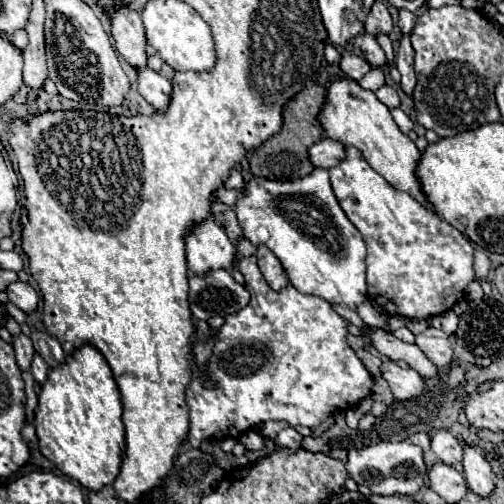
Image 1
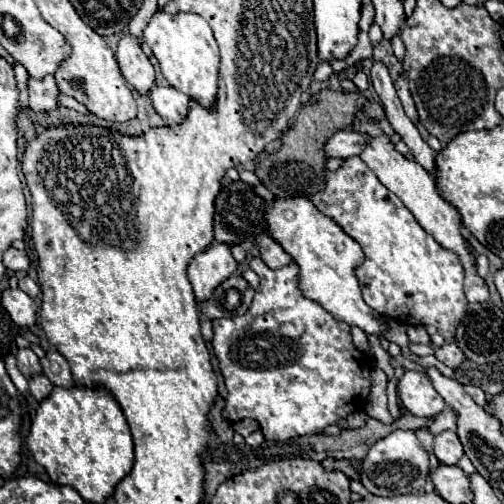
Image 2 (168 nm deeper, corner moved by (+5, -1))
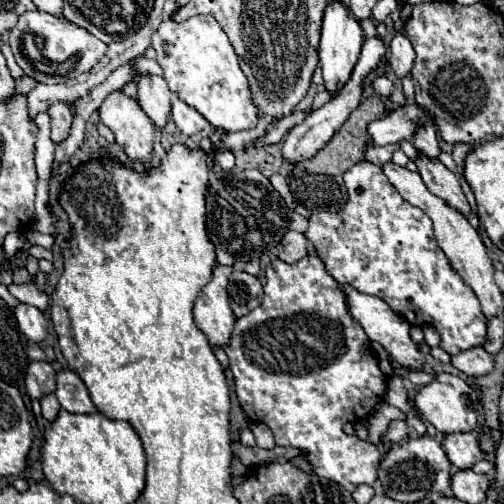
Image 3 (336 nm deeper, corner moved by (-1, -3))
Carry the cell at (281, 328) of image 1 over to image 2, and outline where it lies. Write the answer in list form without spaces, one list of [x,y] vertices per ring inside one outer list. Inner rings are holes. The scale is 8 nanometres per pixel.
[[[255,257],[249,261],[249,267],[259,275],[261,285],[255,291],[247,313],[241,317],[213,321],[215,335],[211,343],[229,393],[223,415],[231,423],[245,417],[255,419],[267,441],[287,441],[297,435],[323,433],[327,425],[335,425],[351,411],[363,407],[371,389],[371,361],[353,345],[351,327],[347,323],[337,321],[319,303],[301,293],[297,263],[289,263],[281,269],[269,269],[259,257]]]

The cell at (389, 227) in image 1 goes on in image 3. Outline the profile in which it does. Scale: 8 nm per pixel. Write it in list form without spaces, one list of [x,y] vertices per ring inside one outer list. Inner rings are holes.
[[[359,161],[359,163],[353,165],[349,171],[343,173],[343,181],[345,181],[345,187],[347,187],[347,193],[349,193],[349,201],[347,201],[337,213],[329,213],[329,211],[311,211],[309,229],[307,229],[307,233],[305,233],[305,237],[315,245],[319,259],[325,263],[327,271],[335,277],[335,281],[341,283],[341,285],[343,285],[343,283],[349,283],[349,285],[353,285],[355,289],[359,289],[361,293],[375,295],[375,297],[383,299],[397,315],[405,317],[411,325],[417,325],[417,327],[431,325],[431,327],[435,327],[435,329],[439,331],[439,335],[441,335],[441,345],[439,345],[439,347],[445,349],[449,355],[455,355],[455,353],[461,353],[461,351],[465,351],[465,349],[471,349],[471,347],[481,345],[481,343],[485,341],[485,315],[481,313],[481,305],[479,305],[475,293],[469,289],[469,285],[463,281],[463,277],[453,269],[451,261],[447,259],[447,255],[445,255],[445,253],[441,251],[441,247],[437,245],[435,235],[433,235],[433,227],[431,227],[431,219],[429,219],[421,209],[409,205],[409,203],[399,195],[399,191],[387,181],[387,177],[383,175],[381,167],[377,167],[377,165],[373,165],[373,163]]]

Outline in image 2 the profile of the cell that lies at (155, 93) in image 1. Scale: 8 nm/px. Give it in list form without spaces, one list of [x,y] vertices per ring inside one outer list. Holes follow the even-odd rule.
[[[155,85],[149,93],[151,103],[155,107],[155,111],[163,117],[163,121],[167,125],[175,125],[181,123],[185,119],[185,115],[189,113],[189,97],[183,95],[181,91],[173,89],[173,87],[159,87]]]

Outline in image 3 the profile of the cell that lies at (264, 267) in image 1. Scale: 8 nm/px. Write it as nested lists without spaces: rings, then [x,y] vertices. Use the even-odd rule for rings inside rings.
[[[287,231],[277,245],[277,257],[285,263],[295,263],[307,255],[307,239],[303,233]]]

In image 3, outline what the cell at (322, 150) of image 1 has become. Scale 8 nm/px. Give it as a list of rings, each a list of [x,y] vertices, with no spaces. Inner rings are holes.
[[[403,105],[387,113],[387,117],[371,121],[367,125],[367,135],[373,145],[391,145],[401,139],[411,139],[419,121],[431,123],[431,119],[417,105]]]

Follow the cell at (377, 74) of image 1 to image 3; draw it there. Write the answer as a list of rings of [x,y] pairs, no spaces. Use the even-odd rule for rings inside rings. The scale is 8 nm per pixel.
[[[295,111],[295,113],[291,113],[291,115],[287,115],[287,117],[283,117],[283,119],[279,119],[275,125],[271,125],[271,129],[265,133],[265,137],[259,141],[259,145],[267,145],[267,143],[279,143],[283,137],[285,137],[285,133],[291,129],[291,127],[295,127],[295,125],[299,125],[301,121],[303,121],[303,111]]]

